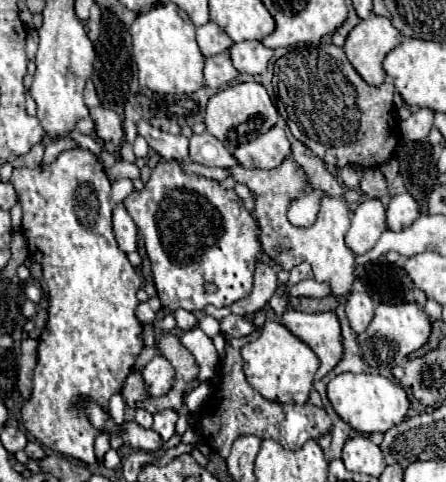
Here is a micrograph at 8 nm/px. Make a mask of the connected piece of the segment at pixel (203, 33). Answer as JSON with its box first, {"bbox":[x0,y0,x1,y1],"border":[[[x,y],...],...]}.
{"bbox":[197,21,233,57],"border":[[[211,21],[197,29],[197,43],[199,43],[199,49],[205,57],[227,53],[233,45],[231,37],[223,29],[219,29],[219,25],[215,25]]]}

